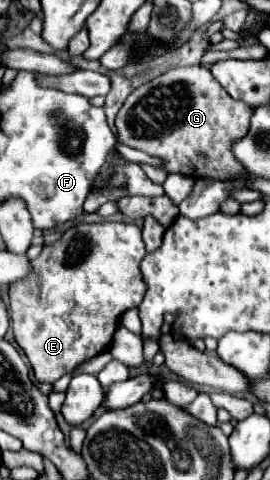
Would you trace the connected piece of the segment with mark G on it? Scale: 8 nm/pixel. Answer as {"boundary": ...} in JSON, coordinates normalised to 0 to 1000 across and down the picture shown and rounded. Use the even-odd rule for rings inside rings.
{"boundary":[[[715,135],[715,140],[678,140],[678,144],[633,144],[552,173],[522,177],[500,185],[478,202],[470,215],[441,227],[426,265],[433,265],[433,298],[478,302],[493,310],[537,315],[559,327],[604,331],[604,352],[619,360],[670,360],[715,373],[752,373],[752,369],[819,369],[856,373],[885,365],[915,365],[900,344],[870,331],[856,319],[856,302],[885,294],[885,285],[915,281],[915,269],[930,260],[930,235],[937,227],[907,219],[900,210],[870,210],[804,169],[781,160],[781,148]]]}

